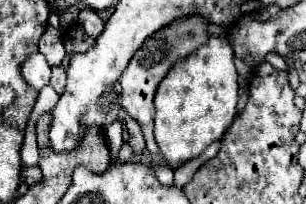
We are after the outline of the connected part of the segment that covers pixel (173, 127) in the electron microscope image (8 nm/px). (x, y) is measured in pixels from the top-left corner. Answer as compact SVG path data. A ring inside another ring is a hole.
M210 36L208 44L202 44L196 52L180 58L172 70L160 82L160 88L154 96L156 116L154 116L154 136L160 146L160 154L164 156L166 164L178 168L180 164L198 158L214 140L222 140L228 126L234 122L236 116L236 100L238 100L238 74L234 68L234 50L226 38Z

